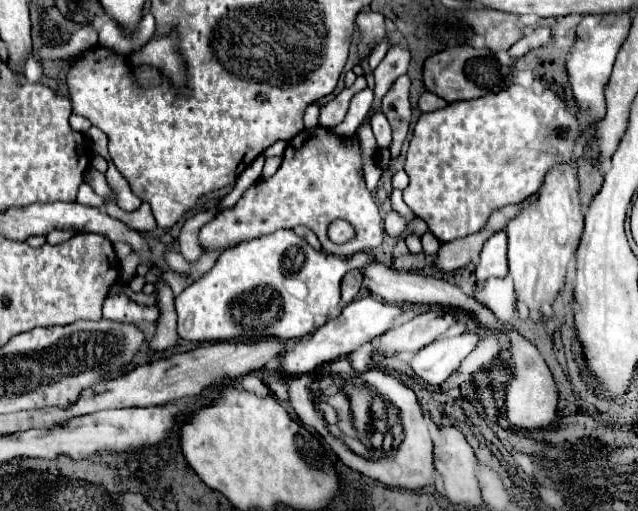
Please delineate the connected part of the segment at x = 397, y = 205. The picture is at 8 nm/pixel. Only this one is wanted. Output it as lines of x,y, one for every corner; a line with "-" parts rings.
393,190
393,194
391,194
391,206
393,206
393,210
397,210
399,214
403,214
407,220
415,218
415,214
413,214
413,212
409,210
409,206
403,202
401,190

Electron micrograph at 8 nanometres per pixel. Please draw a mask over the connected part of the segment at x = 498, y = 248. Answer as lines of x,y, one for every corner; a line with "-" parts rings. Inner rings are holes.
505,230
493,234
481,250
481,260
477,264
477,282
487,278
505,278
507,276
507,234

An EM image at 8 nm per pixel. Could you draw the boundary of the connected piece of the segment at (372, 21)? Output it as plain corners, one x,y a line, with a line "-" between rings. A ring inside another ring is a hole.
359,12
357,14
357,24
359,24
359,30
361,30
359,52
361,52
361,56
369,56
373,42
385,36
383,14
377,14
377,12

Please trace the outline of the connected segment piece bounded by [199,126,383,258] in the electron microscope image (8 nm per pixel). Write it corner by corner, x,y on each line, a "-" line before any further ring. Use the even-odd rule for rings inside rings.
315,126
287,142
281,168
271,178
259,178
251,184
233,208
225,208
209,220
199,232
199,244
205,252
223,252
241,242
271,234
279,228
311,228
327,254
351,258
359,250
373,250
383,240
383,222
379,208
365,188
361,144
353,138
335,134
329,128
-
337,220
349,220
357,236
345,244
333,244
327,238
327,226

